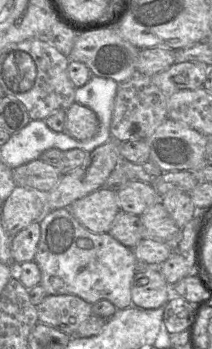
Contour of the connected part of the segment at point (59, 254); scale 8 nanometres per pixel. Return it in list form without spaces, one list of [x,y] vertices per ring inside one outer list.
[[[68,207],[45,213],[40,220],[41,234],[34,261],[41,272],[40,285],[48,295],[76,295],[89,304],[100,300],[110,301],[117,309],[131,307],[131,283],[137,259],[133,250],[122,245],[109,233],[93,233],[80,224]]]

